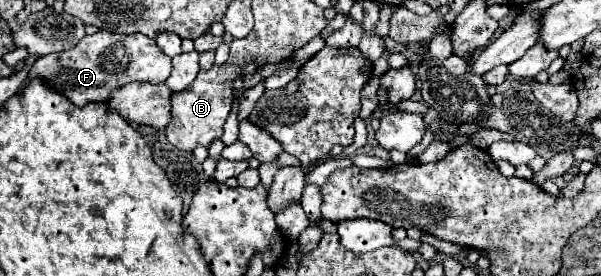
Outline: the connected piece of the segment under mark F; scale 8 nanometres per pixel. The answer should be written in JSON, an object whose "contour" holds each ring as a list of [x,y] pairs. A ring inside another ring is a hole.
{"contour":[[[98,30],[92,36],[84,36],[74,48],[66,52],[56,52],[38,58],[28,72],[28,80],[22,82],[18,94],[24,92],[30,80],[40,78],[52,90],[66,96],[76,106],[86,106],[90,102],[106,102],[110,92],[128,82],[150,82],[162,84],[172,72],[172,60],[158,48],[156,40],[150,40],[142,34],[122,36],[106,30]]]}

